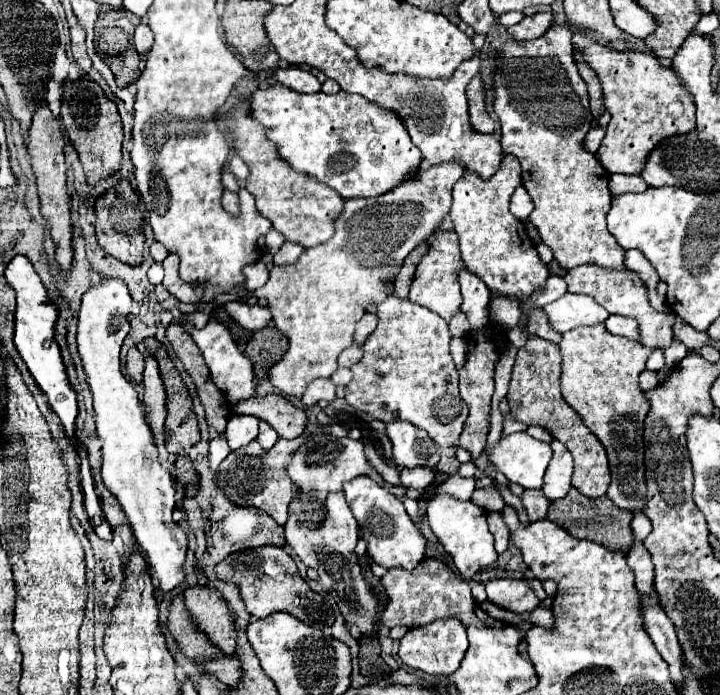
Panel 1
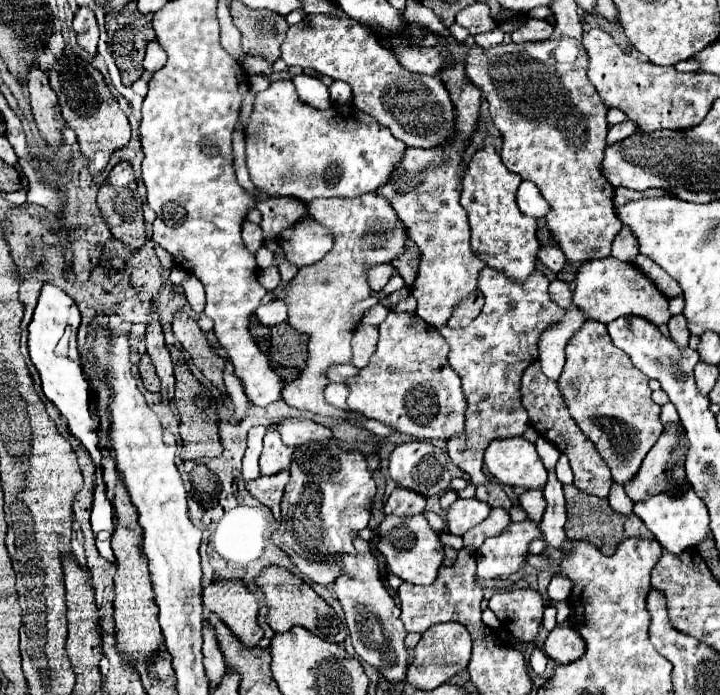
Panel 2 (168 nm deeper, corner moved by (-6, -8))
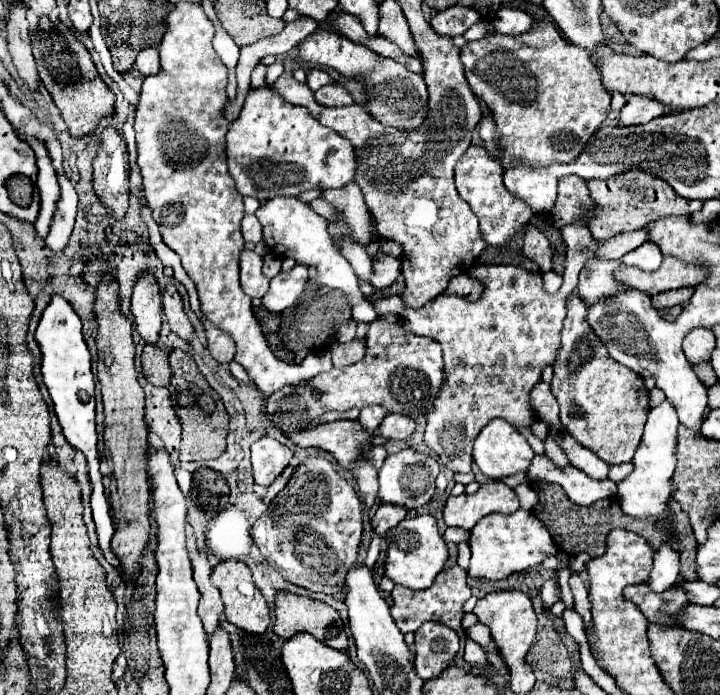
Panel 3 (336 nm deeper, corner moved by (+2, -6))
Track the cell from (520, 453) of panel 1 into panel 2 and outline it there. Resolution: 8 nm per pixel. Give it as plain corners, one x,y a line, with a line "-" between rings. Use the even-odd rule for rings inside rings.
521,436
491,442
485,450
485,466
507,486
543,490
547,482
547,468
543,466
535,444

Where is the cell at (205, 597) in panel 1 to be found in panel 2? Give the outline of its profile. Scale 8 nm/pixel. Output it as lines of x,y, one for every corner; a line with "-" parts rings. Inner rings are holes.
215,582
203,590
203,606
217,614
245,648
257,646
263,630
257,624
259,604
243,582

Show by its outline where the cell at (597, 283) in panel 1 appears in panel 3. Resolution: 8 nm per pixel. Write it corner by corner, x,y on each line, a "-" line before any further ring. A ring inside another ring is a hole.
593,258
591,262
587,262
587,266
581,270
579,274
579,294
581,298
591,304
595,300
599,300
601,296
611,294
611,290
617,290
619,286
623,286
621,282
617,282
613,278
615,270
619,270
621,262
619,260
599,260

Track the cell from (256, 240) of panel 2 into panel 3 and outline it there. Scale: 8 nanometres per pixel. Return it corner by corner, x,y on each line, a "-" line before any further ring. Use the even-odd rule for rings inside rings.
253,250
241,252
241,288
251,298
263,298
269,290
269,278
261,274
263,258

